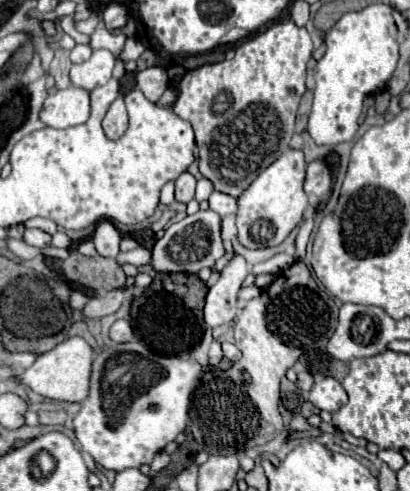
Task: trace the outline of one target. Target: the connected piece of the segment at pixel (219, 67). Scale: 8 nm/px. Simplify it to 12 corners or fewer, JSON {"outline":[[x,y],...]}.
{"outline":[[310,34],[186,70],[170,110],[238,198],[288,148]]}

